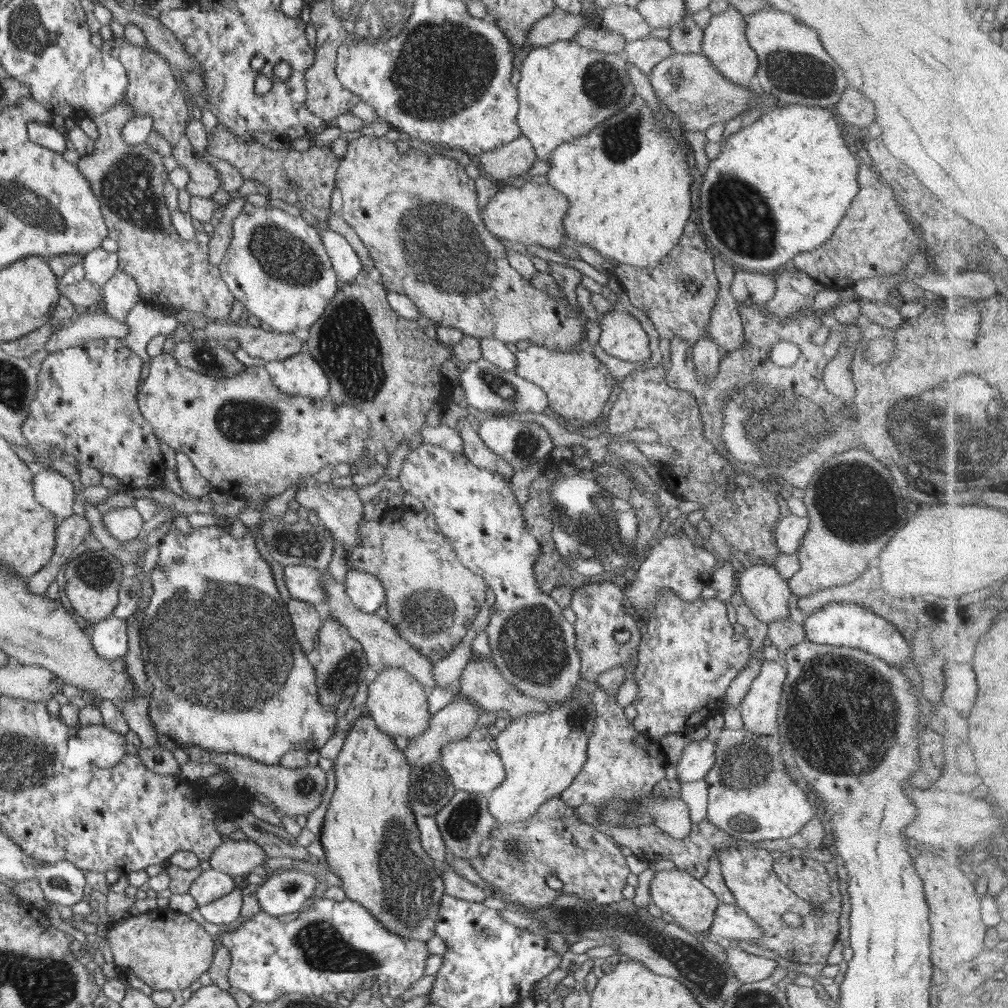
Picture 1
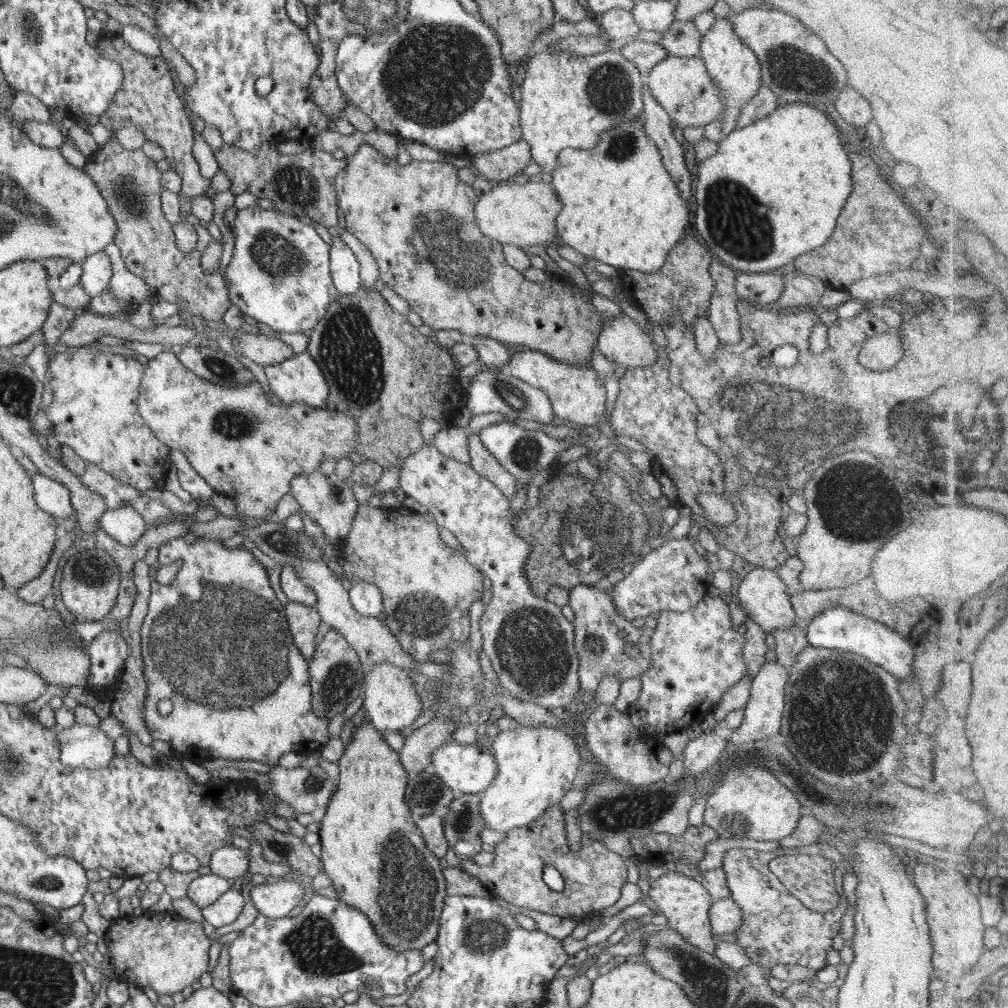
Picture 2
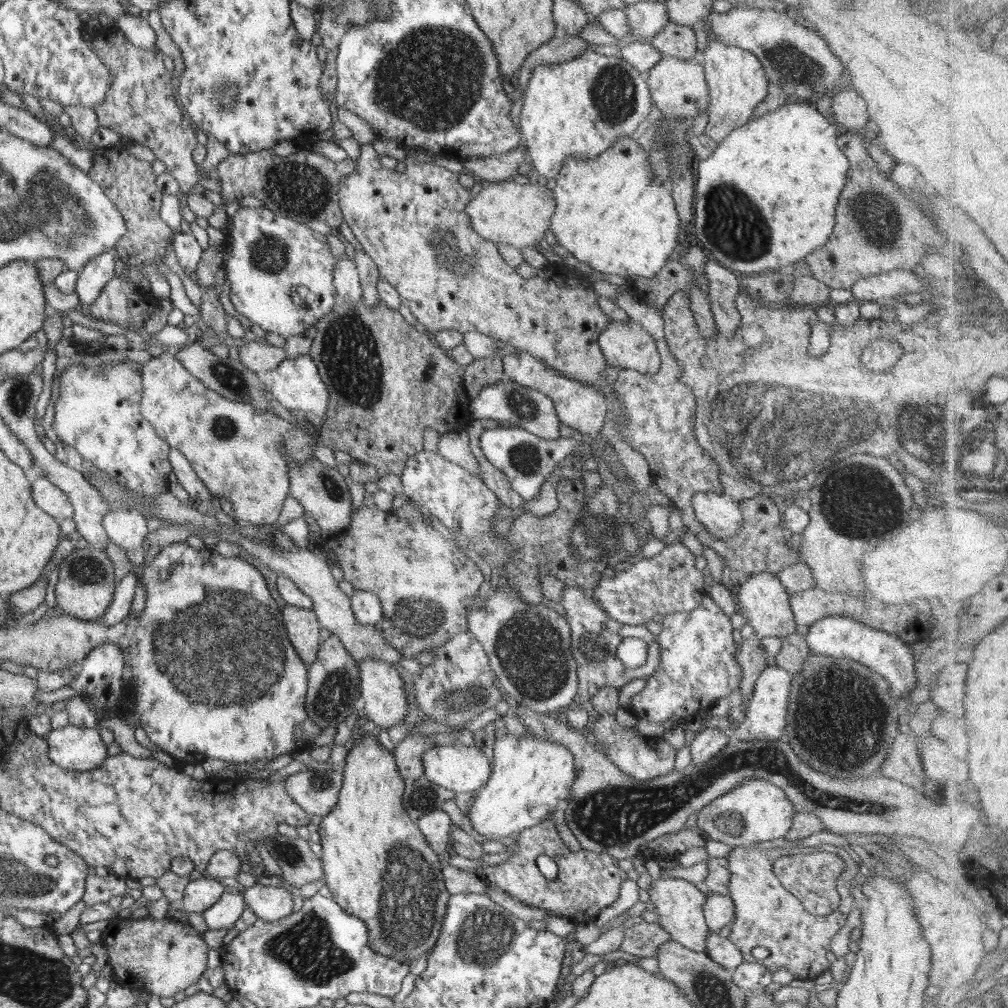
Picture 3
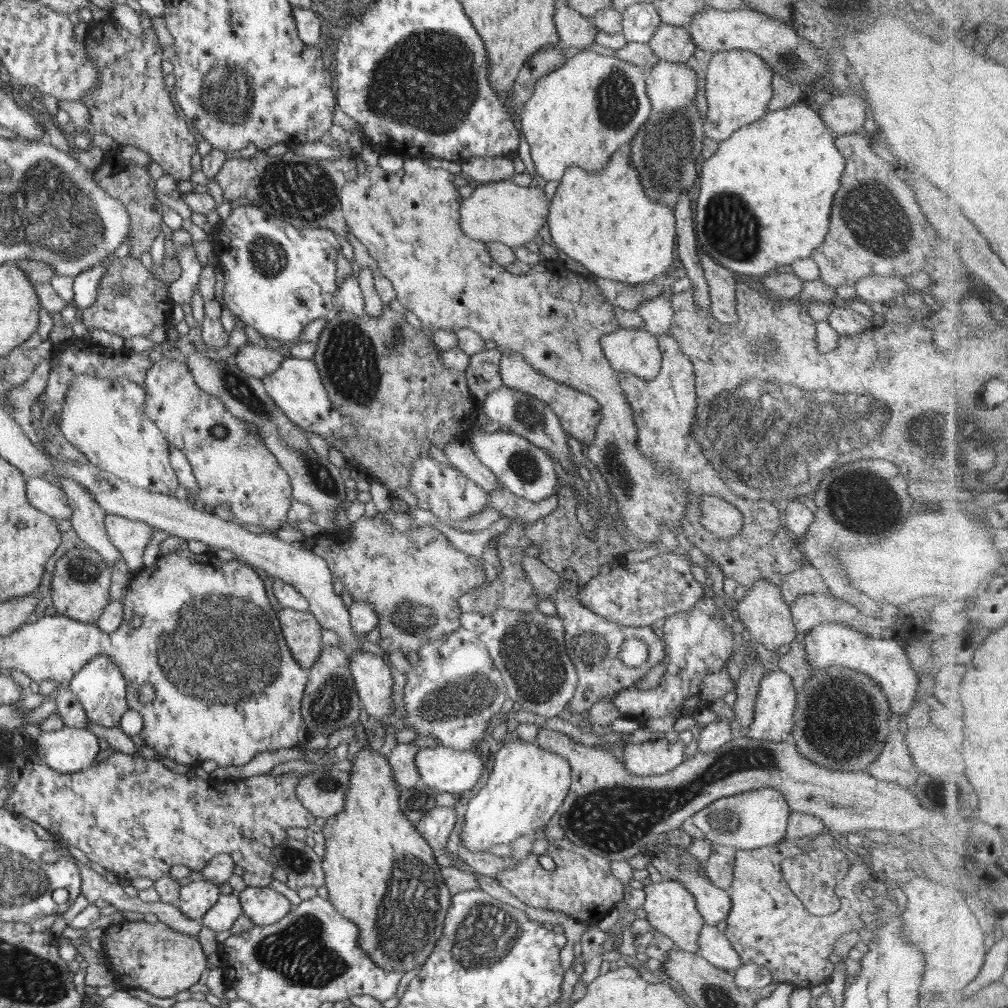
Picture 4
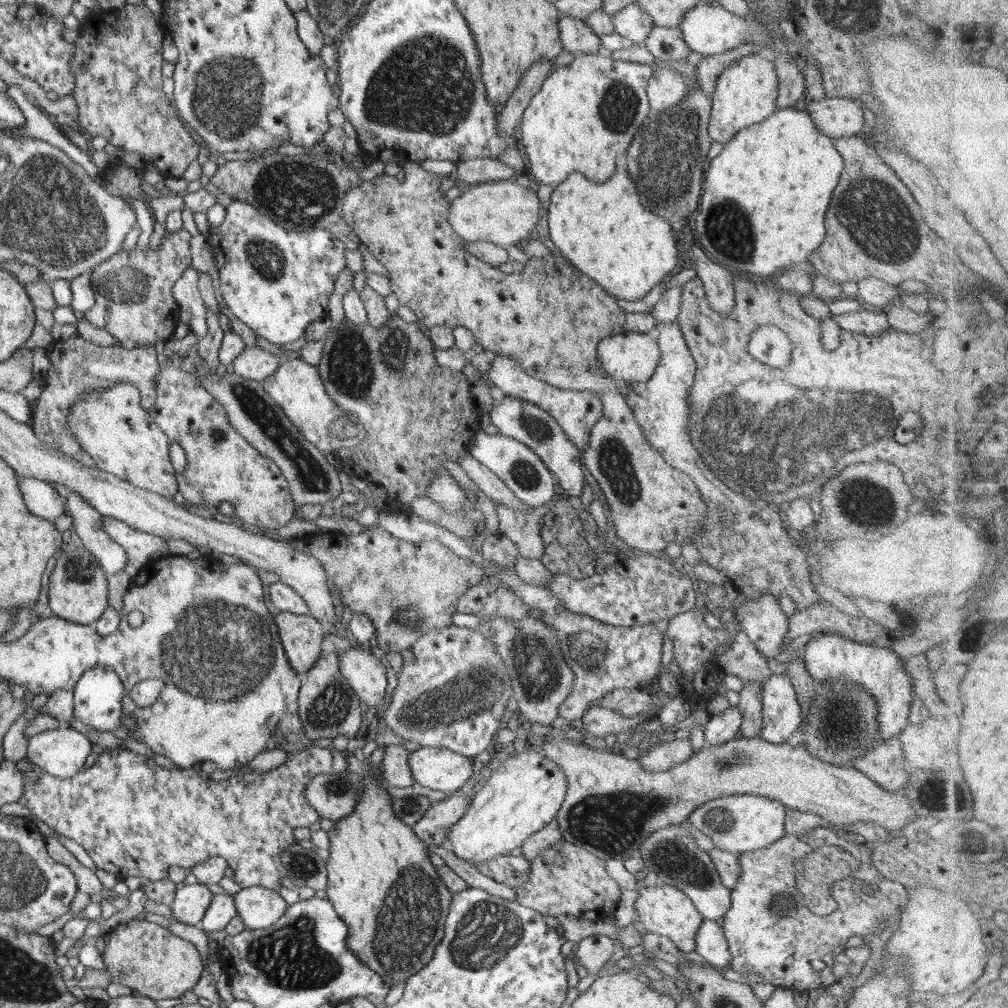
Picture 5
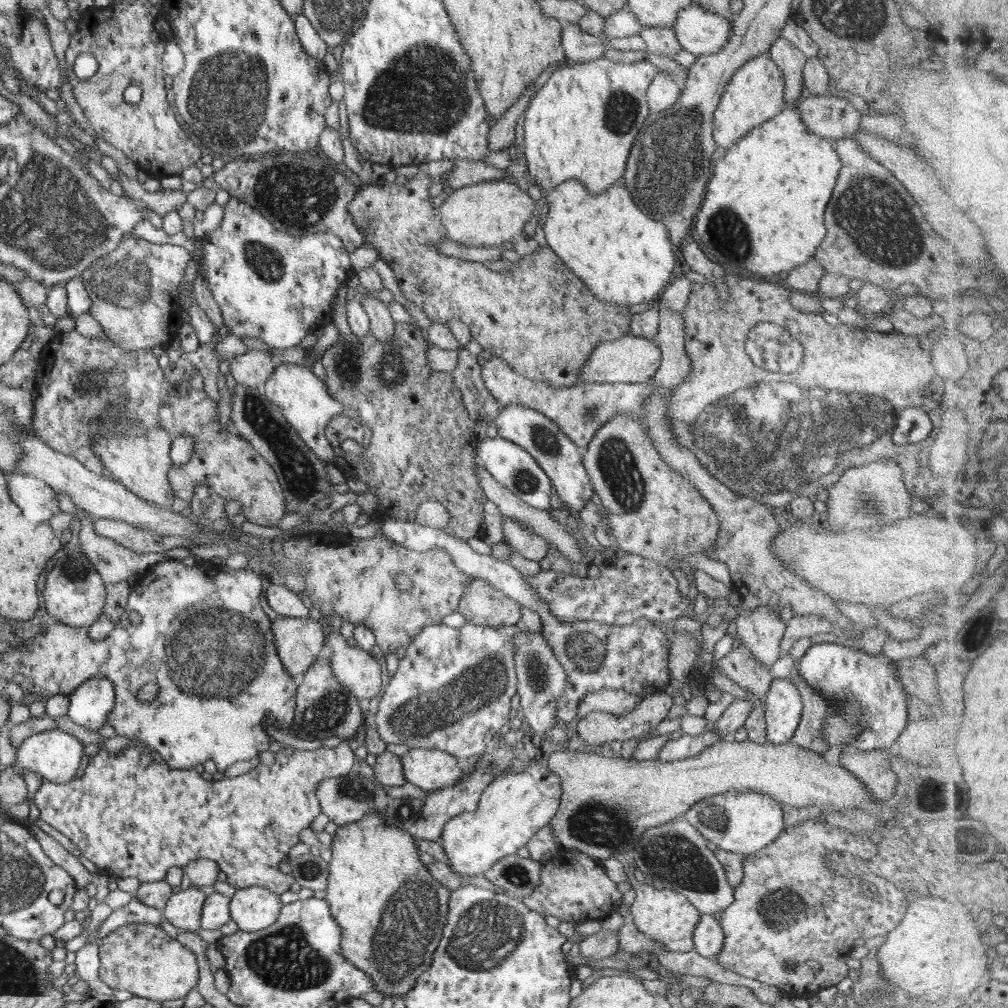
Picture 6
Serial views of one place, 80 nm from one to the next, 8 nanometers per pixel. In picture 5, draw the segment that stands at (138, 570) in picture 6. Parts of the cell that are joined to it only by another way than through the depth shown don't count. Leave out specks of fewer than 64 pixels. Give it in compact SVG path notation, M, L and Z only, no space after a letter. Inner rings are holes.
M70 491L66 510L72 516L73 527L80 536L87 552L98 560L107 577L120 574L128 568L128 555L108 533L103 530L103 516L94 507L84 502L77 492Z

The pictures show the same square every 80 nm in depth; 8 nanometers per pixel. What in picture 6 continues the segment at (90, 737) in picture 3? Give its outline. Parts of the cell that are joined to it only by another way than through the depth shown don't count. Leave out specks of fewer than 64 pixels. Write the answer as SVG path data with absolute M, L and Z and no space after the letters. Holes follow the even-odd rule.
M62 729L42 731L30 736L17 747L16 760L13 764L10 764L10 767L20 766L30 772L36 772L41 774L43 780L46 781L58 784L70 782L80 768L80 762L82 762L82 756L84 756L84 747L83 741Z

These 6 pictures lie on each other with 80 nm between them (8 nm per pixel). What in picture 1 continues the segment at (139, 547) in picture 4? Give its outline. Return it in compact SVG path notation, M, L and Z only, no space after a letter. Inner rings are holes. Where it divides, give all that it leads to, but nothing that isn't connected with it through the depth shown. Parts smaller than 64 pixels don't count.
M137 506L107 507L102 515L107 532L118 542L134 542L141 537L145 519Z

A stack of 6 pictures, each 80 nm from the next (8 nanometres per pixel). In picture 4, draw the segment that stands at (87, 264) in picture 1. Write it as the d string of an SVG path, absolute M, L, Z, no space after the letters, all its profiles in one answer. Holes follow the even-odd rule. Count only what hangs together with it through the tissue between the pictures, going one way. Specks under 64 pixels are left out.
M126 239L108 258L104 258L103 262L73 277L74 296L72 304L75 308L84 310L96 304L99 283L104 279L107 268L113 261L115 262L115 259L120 259L129 252L130 243Z

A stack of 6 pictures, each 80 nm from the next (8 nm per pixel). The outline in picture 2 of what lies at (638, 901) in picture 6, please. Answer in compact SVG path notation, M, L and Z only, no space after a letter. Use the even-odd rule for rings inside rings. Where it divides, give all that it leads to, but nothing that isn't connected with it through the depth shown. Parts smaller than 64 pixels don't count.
M670 871L668 874L650 881L648 892L650 900L668 919L668 927L678 931L689 943L704 952L715 954L716 939L711 932L709 908L714 901L707 888L702 886L699 878L690 878L684 873Z

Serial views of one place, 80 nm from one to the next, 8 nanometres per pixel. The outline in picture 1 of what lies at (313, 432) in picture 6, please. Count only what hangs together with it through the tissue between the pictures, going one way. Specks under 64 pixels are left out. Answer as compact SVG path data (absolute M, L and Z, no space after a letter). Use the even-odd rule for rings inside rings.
M305 350L281 361L268 361L265 369L272 382L287 395L324 399L329 394L329 380L324 369Z

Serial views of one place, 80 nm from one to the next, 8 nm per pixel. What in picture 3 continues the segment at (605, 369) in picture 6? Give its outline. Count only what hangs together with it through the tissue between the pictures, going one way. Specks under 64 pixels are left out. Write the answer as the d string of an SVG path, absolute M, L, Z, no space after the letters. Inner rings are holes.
M612 320L598 344L607 364L632 374L653 375L660 368L656 341L636 321Z

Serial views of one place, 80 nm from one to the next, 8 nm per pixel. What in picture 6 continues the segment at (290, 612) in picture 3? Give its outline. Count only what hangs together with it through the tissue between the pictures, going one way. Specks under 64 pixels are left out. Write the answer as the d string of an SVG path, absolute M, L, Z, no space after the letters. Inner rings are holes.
M279 616L270 627L282 666L294 682L300 685L326 642L322 625L309 617Z

